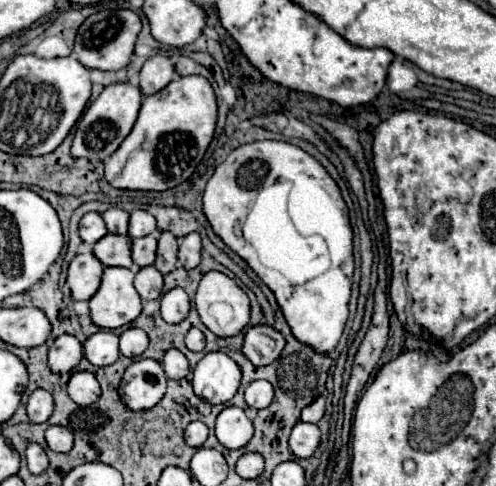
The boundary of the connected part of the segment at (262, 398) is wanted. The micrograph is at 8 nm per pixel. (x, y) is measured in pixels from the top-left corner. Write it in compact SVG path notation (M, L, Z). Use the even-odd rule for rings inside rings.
M256 380L256 382L252 382L252 384L246 388L244 398L246 398L246 404L248 404L250 408L256 408L256 410L266 408L266 406L272 402L272 398L274 398L272 384L266 382L266 380Z

